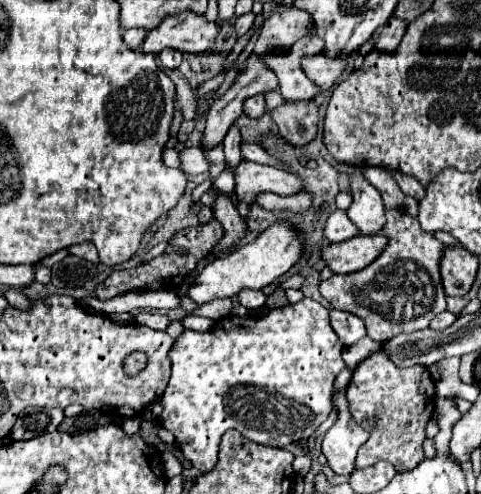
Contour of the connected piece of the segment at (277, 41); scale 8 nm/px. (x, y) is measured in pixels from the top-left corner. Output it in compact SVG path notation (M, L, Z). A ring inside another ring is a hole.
M277 7L273 9L269 21L265 21L263 33L259 35L253 53L267 53L277 47L289 49L303 35L309 35L311 29L311 15L307 15L305 11L299 11L297 7Z

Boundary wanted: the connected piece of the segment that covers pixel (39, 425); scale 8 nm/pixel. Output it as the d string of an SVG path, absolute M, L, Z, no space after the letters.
M27 407L19 413L15 427L11 429L11 439L25 441L39 437L43 433L51 433L63 421L61 409L45 409L45 407Z

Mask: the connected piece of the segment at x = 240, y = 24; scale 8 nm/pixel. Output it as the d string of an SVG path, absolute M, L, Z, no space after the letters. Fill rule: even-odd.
M247 13L247 15L239 17L239 19L235 21L235 31L237 31L237 35L245 35L245 33L251 29L253 19L255 19L255 15L253 15L253 13Z

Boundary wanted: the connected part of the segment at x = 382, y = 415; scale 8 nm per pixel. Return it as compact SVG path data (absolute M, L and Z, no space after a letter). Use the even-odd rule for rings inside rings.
M377 351L355 367L347 387L347 401L351 415L357 419L357 423L361 423L363 429L369 431L369 439L357 453L357 469L369 467L383 459L393 463L401 473L415 469L425 459L421 443L425 439L425 425L435 409L435 381L427 367L401 369L395 367L391 359L383 355L383 351ZM369 417L375 417L373 427L369 425Z

